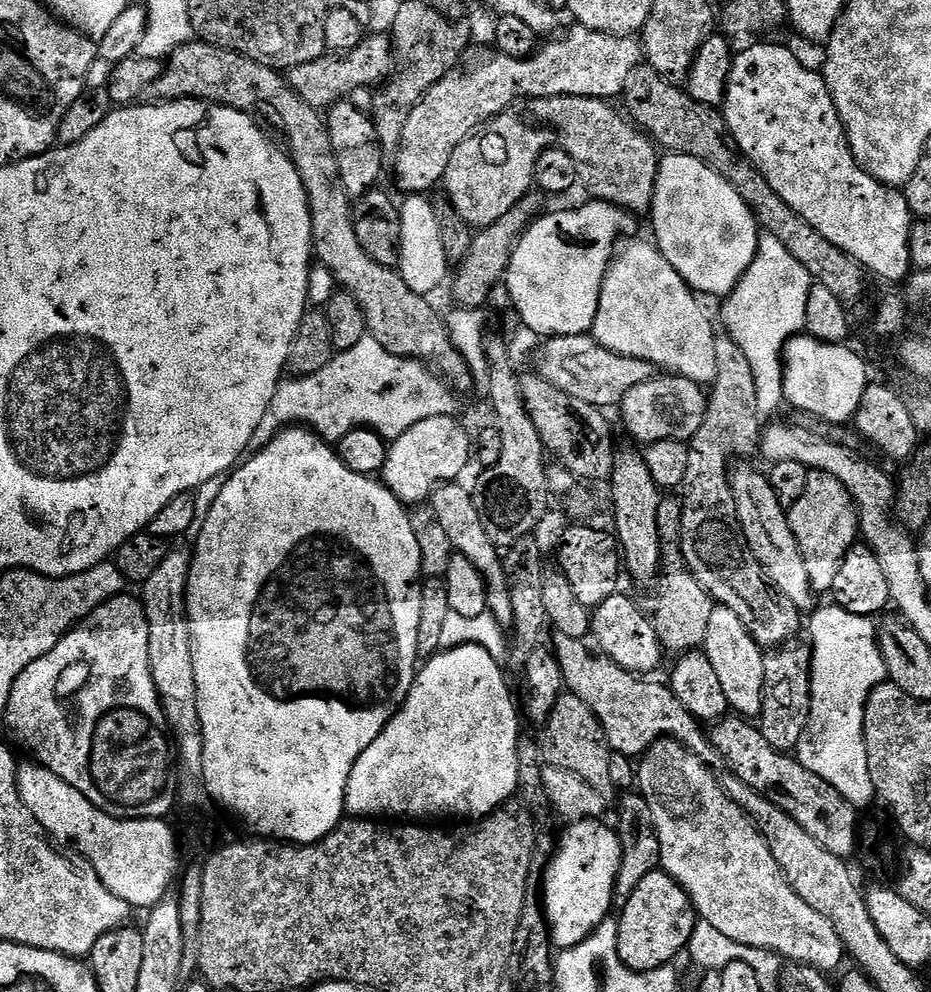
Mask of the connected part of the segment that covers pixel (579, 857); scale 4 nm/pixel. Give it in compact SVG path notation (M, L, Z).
M603 819L577 820L567 825L564 836L559 837L556 852L542 873L544 892L542 891L542 907L544 919L548 922L548 931L552 943L557 949L572 948L579 944L593 928L602 920L609 919L611 908L614 908L616 895L616 879L620 869L622 850L620 838L615 827L604 825Z

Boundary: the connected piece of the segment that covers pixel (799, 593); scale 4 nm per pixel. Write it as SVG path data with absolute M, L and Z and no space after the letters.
M733 467L730 479L740 530L752 557L763 566L764 575L771 580L772 585L782 594L786 594L786 598L794 602L801 614L815 612L818 608L818 596L810 582L810 574L806 574L804 555L794 538L794 530L790 530L787 511L778 502L778 494L774 494L767 475L756 468Z

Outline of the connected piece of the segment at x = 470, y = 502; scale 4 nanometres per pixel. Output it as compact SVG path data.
M449 482L441 484L430 497L432 513L438 518L438 523L446 530L450 537L453 553L457 556L465 556L471 562L478 574L485 582L485 590L488 592L487 612L499 622L505 630L513 627L514 607L512 593L504 569L501 549L490 540L486 529L482 526L481 515L475 505L473 493L463 488L463 483Z

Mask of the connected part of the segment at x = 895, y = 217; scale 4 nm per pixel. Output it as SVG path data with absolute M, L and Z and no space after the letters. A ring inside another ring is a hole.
M756 44L753 48L746 49L741 56L739 53L733 59L722 111L730 134L736 139L740 149L750 158L750 162L754 162L756 169L764 175L766 182L770 182L770 186L774 186L774 190L778 194L778 198L782 198L782 202L786 202L799 216L806 218L806 222L810 222L810 226L814 230L818 230L818 234L822 234L822 238L834 242L834 246L838 246L838 250L849 252L863 268L867 268L872 273L873 277L879 278L884 282L889 282L888 280L907 281L914 268L912 251L910 250L910 238L912 237L914 217L910 206L906 202L904 193L899 187L889 186L880 180L876 180L854 158L852 147L848 145L848 136L844 133L844 127L838 118L838 110L834 106L834 98L826 86L823 75L819 71L811 72L790 49L783 48L780 44Z

